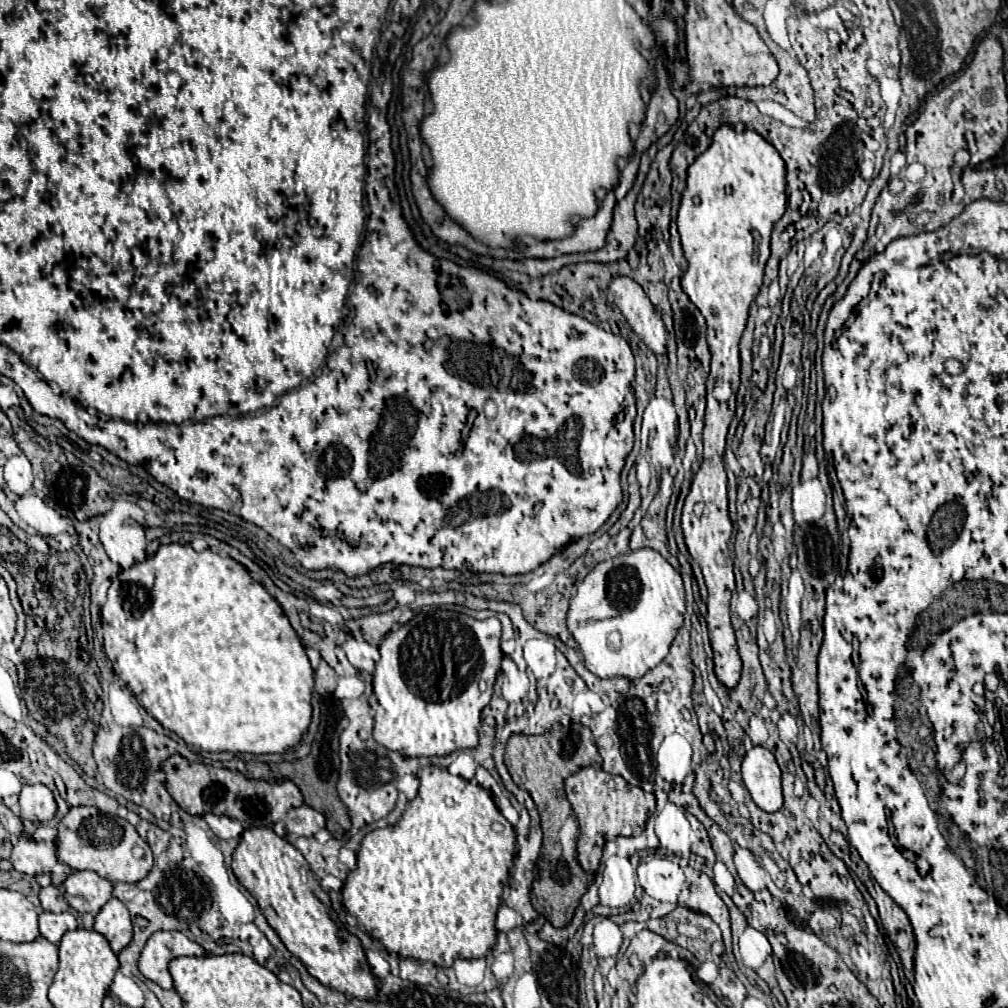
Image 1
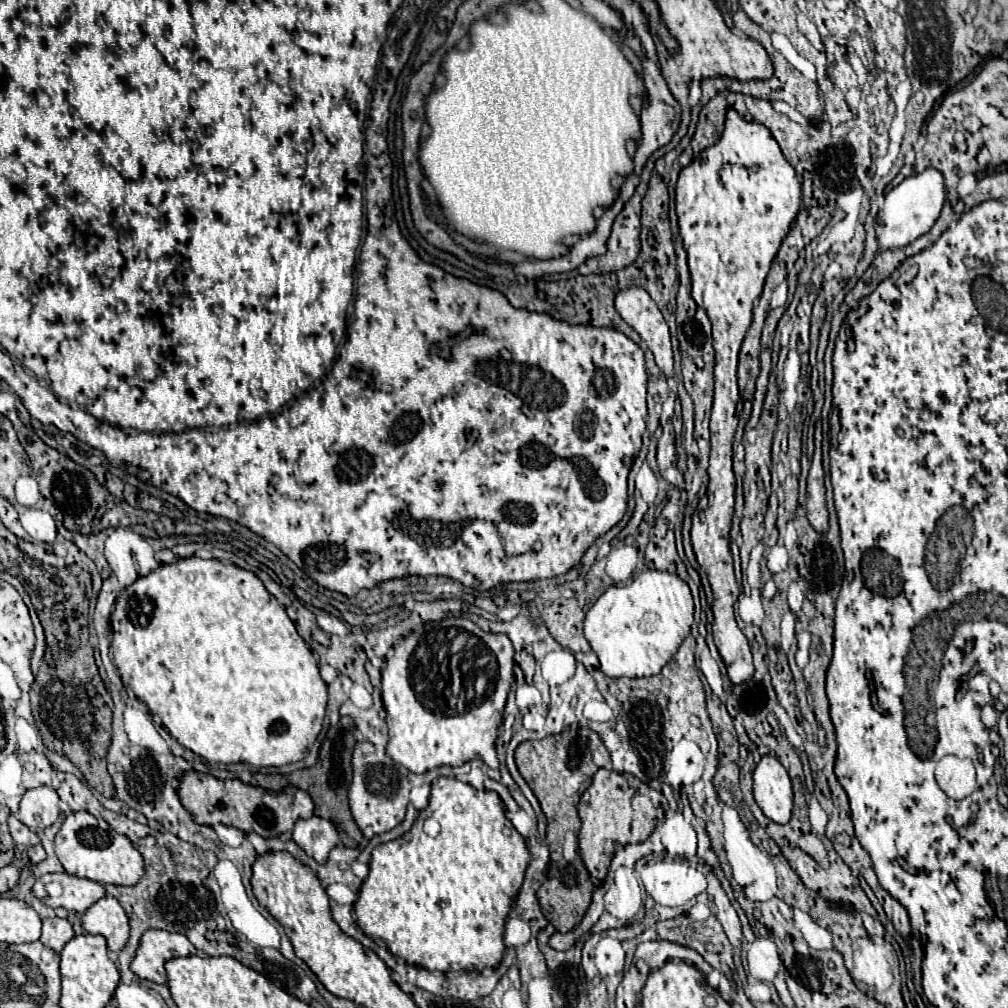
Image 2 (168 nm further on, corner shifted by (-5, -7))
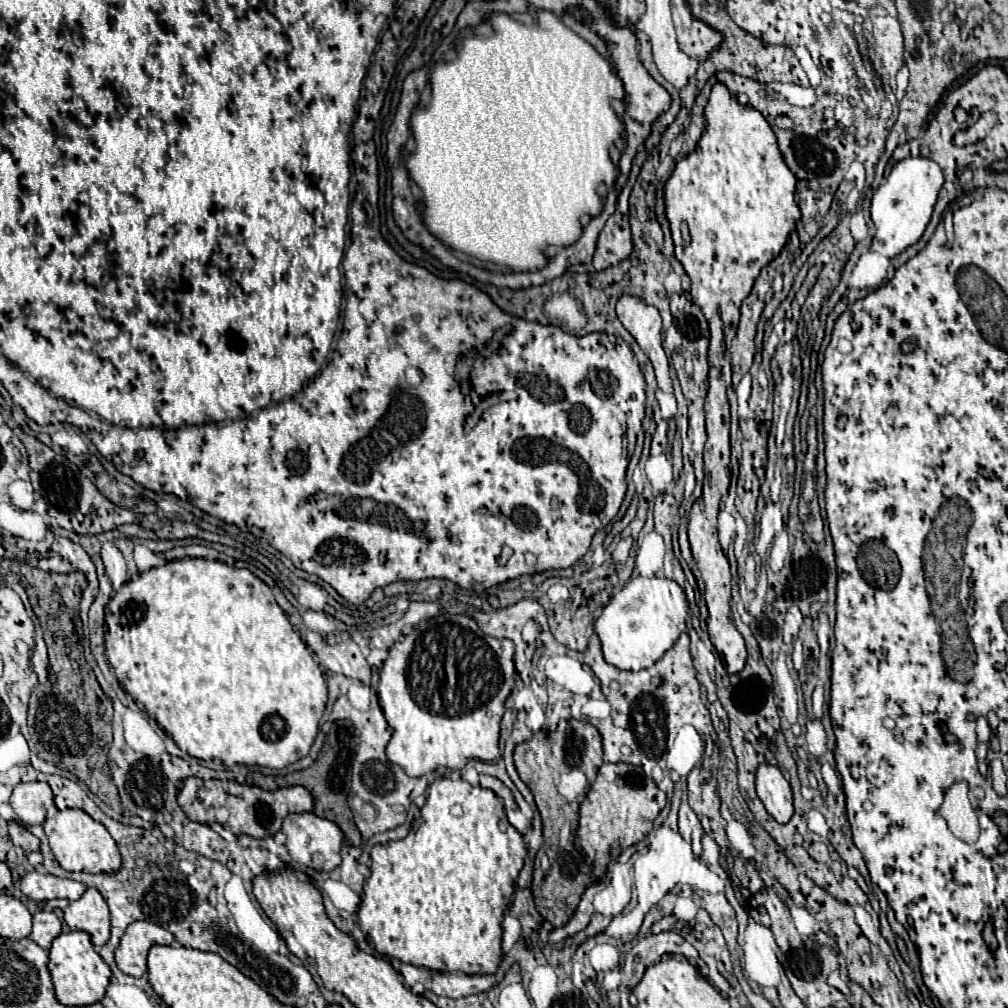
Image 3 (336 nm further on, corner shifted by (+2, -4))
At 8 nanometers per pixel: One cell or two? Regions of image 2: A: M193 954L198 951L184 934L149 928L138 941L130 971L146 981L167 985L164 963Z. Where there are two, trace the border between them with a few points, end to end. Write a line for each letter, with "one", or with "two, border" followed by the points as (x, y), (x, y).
A: one

